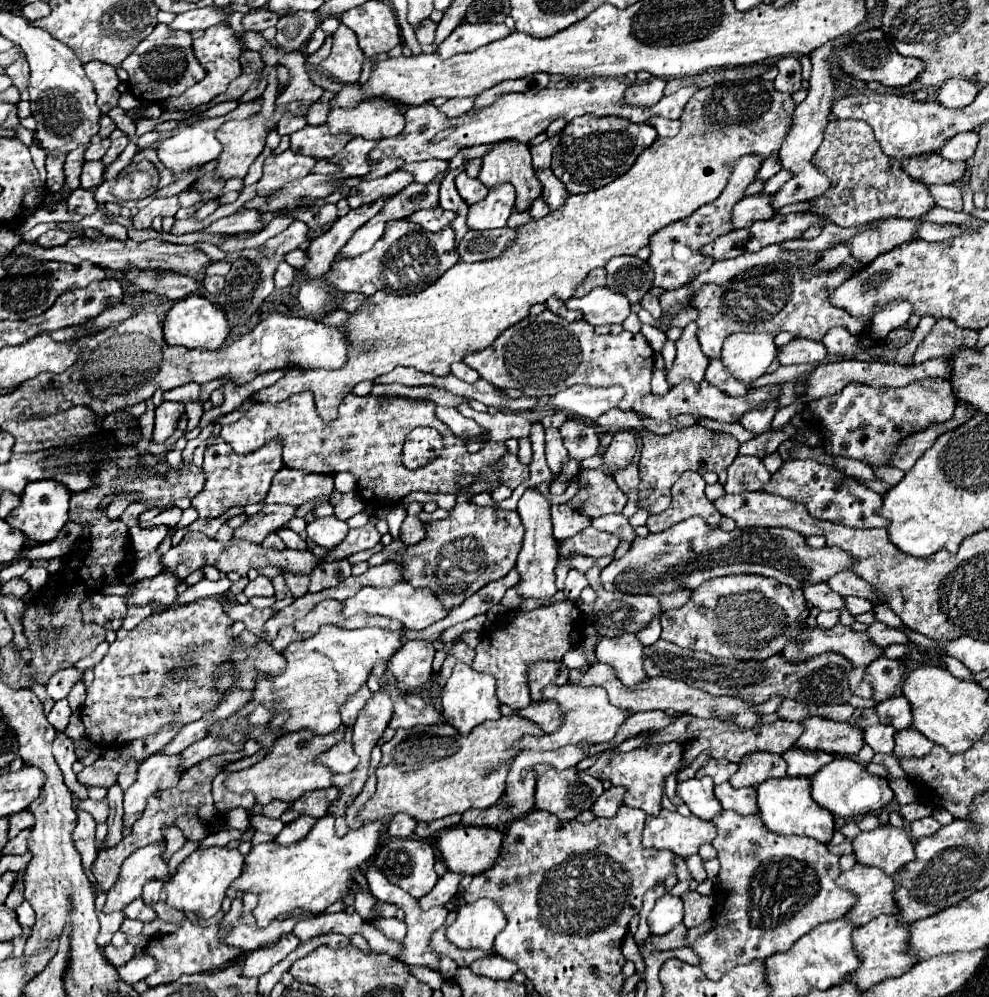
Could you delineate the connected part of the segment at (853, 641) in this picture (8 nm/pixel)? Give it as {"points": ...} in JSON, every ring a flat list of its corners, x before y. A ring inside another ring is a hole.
{"points":[[836,624,828,630,804,628,800,640,800,644,792,642,792,646,784,650,782,658,786,662,798,664,826,652,836,652,850,660,852,666,868,666,872,660,876,660,876,656,882,654,882,648,872,646,864,632,852,632,848,626,842,624]]}

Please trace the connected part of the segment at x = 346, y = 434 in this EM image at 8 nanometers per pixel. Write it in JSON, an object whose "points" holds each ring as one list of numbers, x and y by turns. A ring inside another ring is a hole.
{"points":[[306,390,292,394,284,402,254,404,238,422,224,426,220,436,232,446,236,454,248,454,264,446,264,442,268,442,270,438,280,438,284,466,332,476,338,472,352,472,358,480,358,496,373,508,395,507,412,490,432,494,456,494,458,490,464,490,464,486,454,482,454,478,462,474,472,474,478,480,478,486,472,484,466,488,468,492,472,490,478,494,498,488,500,478,496,466,500,458,508,452,506,444,484,442,478,452,468,452,468,442,458,438,444,422,440,422,434,414,434,408,436,404,430,400,410,400,400,396,392,396,384,406,378,406,372,394,356,396,350,392,338,406,338,418,332,422,324,422,318,416,314,394],[416,426,436,428,444,438,444,454,424,468,408,470,400,462,400,448,404,444,406,432,414,430]]}

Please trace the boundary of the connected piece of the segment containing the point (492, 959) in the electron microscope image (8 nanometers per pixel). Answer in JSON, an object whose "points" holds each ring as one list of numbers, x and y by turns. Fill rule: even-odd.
{"points":[[490,954,488,958,472,962,470,970,478,976,486,976,492,980,510,980,518,972,518,966,506,958,500,958,498,954]]}

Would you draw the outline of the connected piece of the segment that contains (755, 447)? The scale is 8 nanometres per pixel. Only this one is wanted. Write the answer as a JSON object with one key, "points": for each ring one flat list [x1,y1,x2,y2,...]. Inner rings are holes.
{"points":[[782,431,765,432,748,442,740,444,739,454,742,455,755,455,759,458,764,458,765,456,777,451,778,446,785,440,795,439,797,434,789,435]]}

